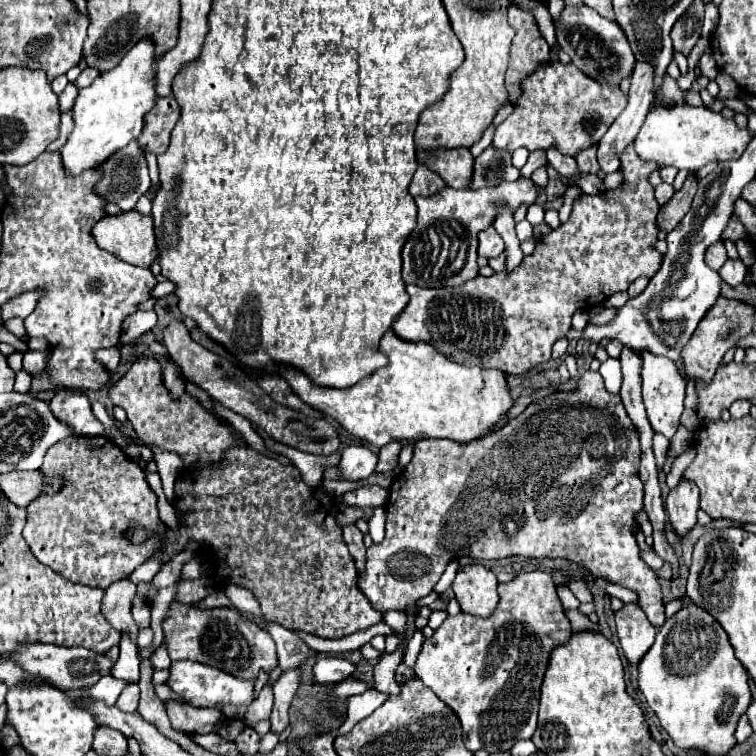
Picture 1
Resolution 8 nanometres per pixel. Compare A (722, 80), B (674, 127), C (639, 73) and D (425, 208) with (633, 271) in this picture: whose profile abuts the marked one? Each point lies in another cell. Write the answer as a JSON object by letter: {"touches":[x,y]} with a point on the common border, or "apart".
{"A":"apart","B":{"touches":[641,156]},"C":{"touches":[620,155]},"D":{"touches":[441,286]}}

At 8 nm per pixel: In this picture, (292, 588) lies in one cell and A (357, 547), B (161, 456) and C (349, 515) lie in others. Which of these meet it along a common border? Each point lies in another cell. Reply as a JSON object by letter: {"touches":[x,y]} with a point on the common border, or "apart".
{"A":{"touches":[349,552]},"B":{"touches":[174,483]},"C":{"touches":[336,519]}}

